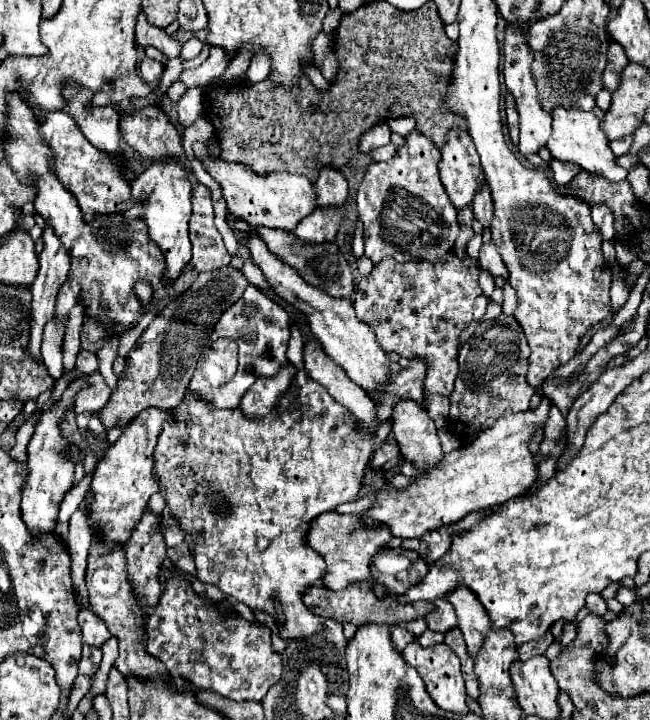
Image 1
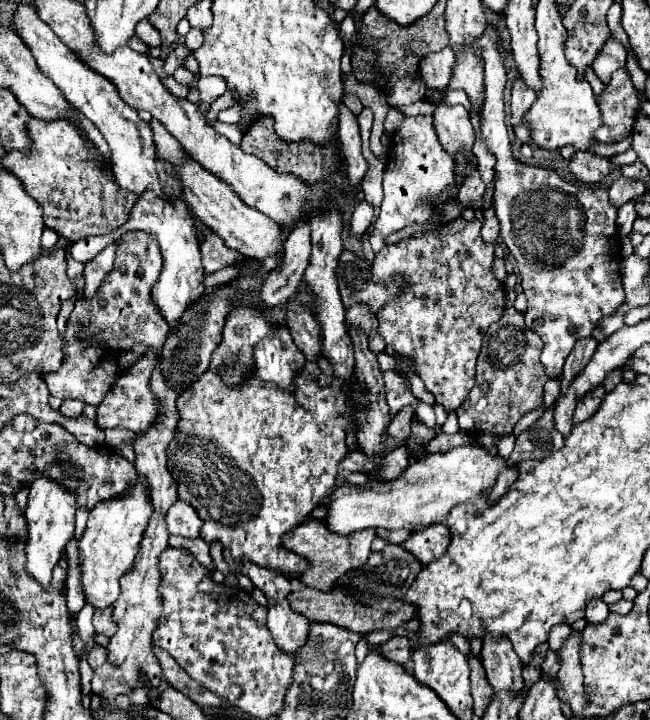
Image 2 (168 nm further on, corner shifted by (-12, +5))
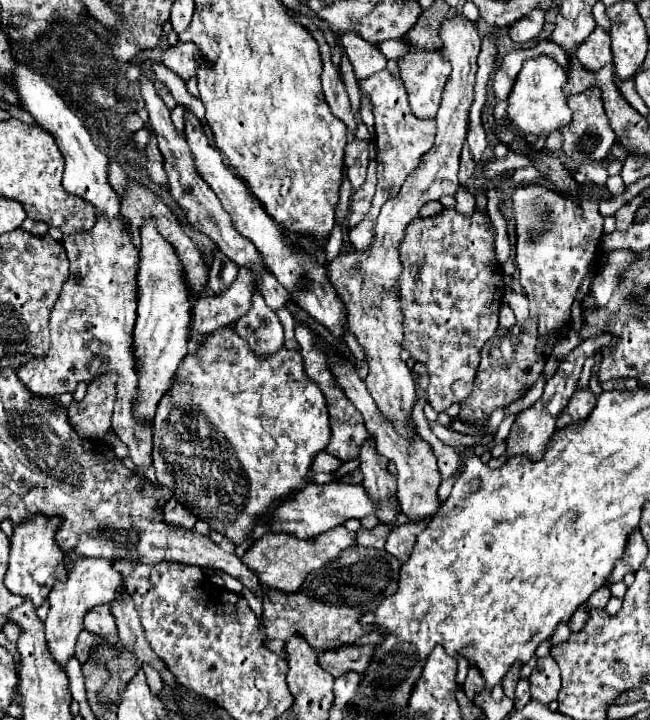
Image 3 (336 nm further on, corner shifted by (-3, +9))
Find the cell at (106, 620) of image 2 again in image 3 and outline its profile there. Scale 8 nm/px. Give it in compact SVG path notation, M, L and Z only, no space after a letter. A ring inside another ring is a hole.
M95 607L89 611L85 617L85 629L95 635L111 635L111 631L117 631L109 607Z

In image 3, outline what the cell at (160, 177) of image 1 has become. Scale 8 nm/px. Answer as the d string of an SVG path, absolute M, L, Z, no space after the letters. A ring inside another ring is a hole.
M147 219L141 227L141 261L137 273L137 323L133 331L135 355L141 361L139 371L139 407L135 415L139 419L153 419L159 399L169 391L171 379L187 355L189 323L191 323L191 293L187 291L183 277L183 263L175 253L175 247L167 243L155 225L155 219Z

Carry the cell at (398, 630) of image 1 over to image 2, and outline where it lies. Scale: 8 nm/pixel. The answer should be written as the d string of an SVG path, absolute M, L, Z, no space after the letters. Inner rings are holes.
M392 637L390 641L382 643L376 647L376 651L380 655L384 655L386 659L400 663L400 665L408 665L410 657L412 657L412 647L408 647L408 639L406 637Z

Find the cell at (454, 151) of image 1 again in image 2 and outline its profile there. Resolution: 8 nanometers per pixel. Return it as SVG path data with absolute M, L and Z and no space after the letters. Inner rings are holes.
M440 101L436 103L432 119L434 119L434 127L444 149L452 157L456 157L458 149L462 149L462 155L470 159L470 165L466 167L466 175L472 173L476 169L476 157L472 155L474 127L468 117L468 109L462 105L446 105Z

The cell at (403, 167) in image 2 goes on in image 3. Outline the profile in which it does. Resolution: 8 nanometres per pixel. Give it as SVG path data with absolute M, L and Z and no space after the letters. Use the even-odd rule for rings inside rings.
M387 69L371 75L365 81L359 81L359 89L371 95L373 101L373 115L375 115L375 147L377 147L377 191L373 197L373 205L367 213L367 217L349 231L349 239L355 245L357 251L363 251L369 247L369 243L373 241L373 229L377 223L377 215L379 215L379 207L391 199L399 187L403 185L403 181L407 179L407 175L411 175L411 171L415 171L415 167L419 165L421 157L433 147L435 141L435 121L423 121L423 119L415 119L415 115L411 113L409 107L409 97L405 87L391 77L391 73Z

